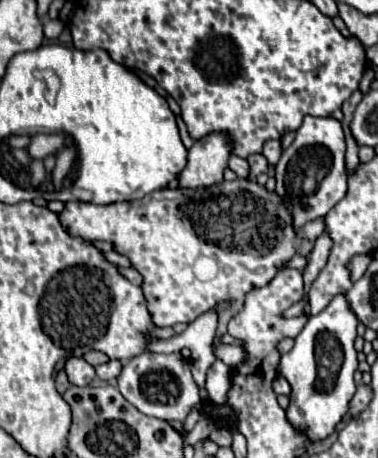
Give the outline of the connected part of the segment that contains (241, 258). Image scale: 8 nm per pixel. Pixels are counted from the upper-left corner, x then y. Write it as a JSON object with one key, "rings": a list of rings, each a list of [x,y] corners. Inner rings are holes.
{"rings":[[[248,179],[222,181],[212,187],[200,189],[158,189],[150,195],[112,205],[92,205],[84,201],[70,201],[58,213],[60,223],[72,237],[82,237],[86,241],[100,239],[110,241],[114,251],[128,257],[132,267],[142,275],[142,293],[148,303],[148,311],[154,327],[172,327],[176,323],[190,323],[198,315],[214,309],[216,305],[228,301],[238,307],[244,305],[244,297],[256,289],[268,285],[276,273],[296,255],[296,229],[292,225],[292,215],[284,209],[284,201],[276,197],[276,191],[268,191],[264,185]],[[200,257],[210,257],[216,263],[214,281],[202,281],[194,273],[194,265]]]}

